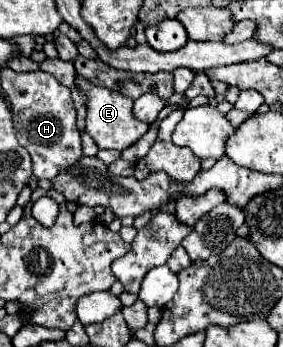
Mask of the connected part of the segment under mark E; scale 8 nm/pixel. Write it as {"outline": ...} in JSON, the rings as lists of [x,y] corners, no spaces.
{"outline":[[[79,73],[75,75],[75,87],[85,95],[85,109],[87,109],[85,131],[93,137],[93,141],[99,145],[99,149],[119,149],[119,151],[123,151],[125,147],[133,145],[147,131],[147,125],[139,123],[139,119],[133,117],[133,111],[131,111],[133,99],[127,99],[119,91],[109,91],[107,87],[95,85]]]}

